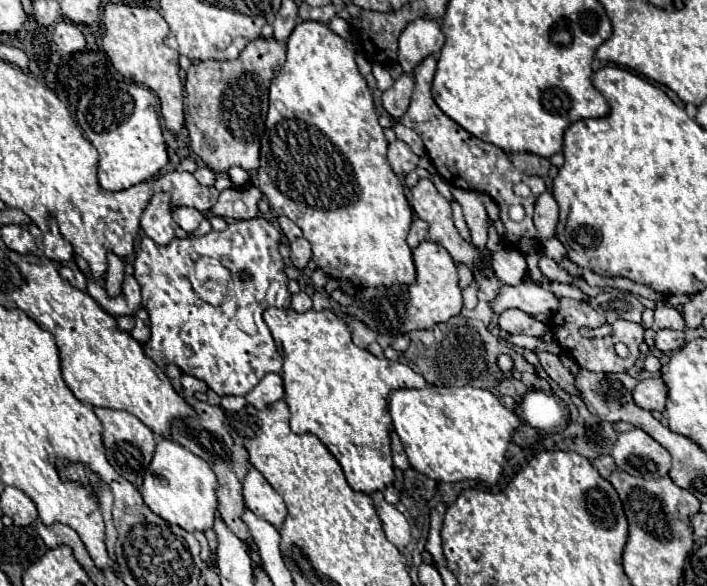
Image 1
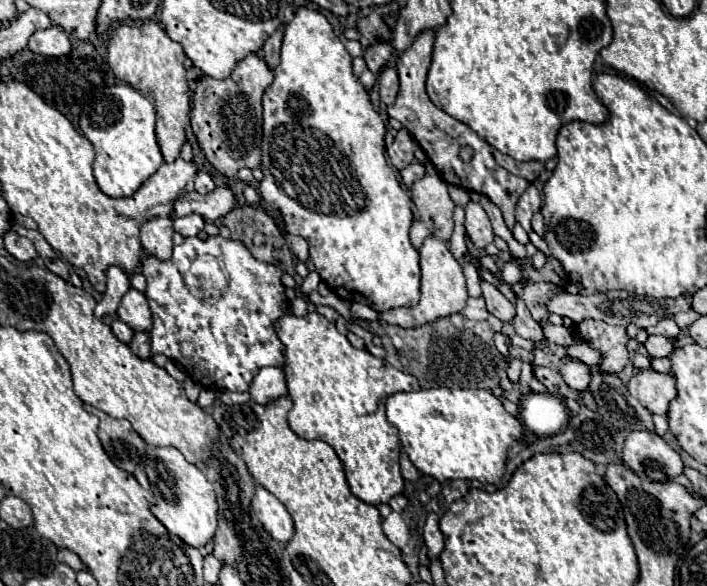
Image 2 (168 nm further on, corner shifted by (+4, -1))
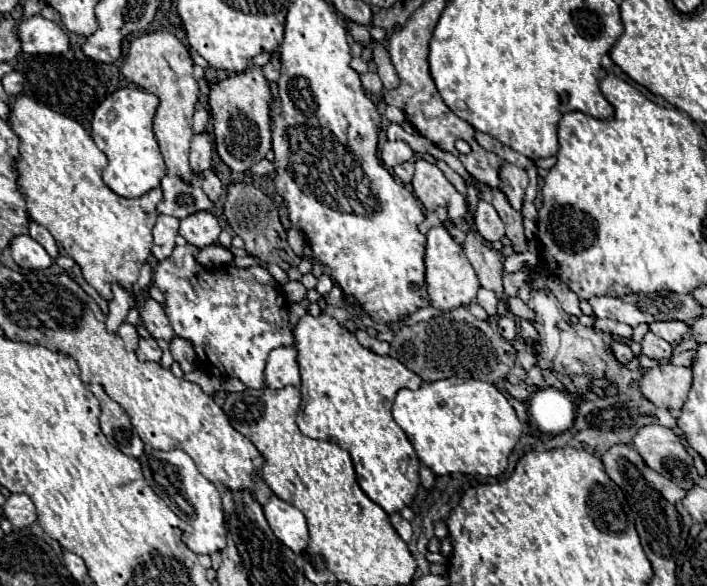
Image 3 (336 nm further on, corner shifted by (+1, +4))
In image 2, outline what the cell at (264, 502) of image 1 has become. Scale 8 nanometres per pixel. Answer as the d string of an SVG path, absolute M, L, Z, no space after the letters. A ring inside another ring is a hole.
M257 486L255 488L255 496L251 502L251 508L255 510L259 522L263 524L263 528L281 544L287 544L293 538L293 518L291 514L285 510L285 506L265 488Z

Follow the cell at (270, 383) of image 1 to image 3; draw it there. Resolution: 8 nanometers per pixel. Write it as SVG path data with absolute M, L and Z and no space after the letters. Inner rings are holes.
M280 347L268 355L266 385L270 389L284 389L286 385L300 387L300 375L298 375L294 347Z

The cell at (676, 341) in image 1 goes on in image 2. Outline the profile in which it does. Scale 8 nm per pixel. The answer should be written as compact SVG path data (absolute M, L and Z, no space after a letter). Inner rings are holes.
M649 336L643 346L647 348L651 358L671 356L671 352L673 352L673 342L669 338L663 338L663 336Z

